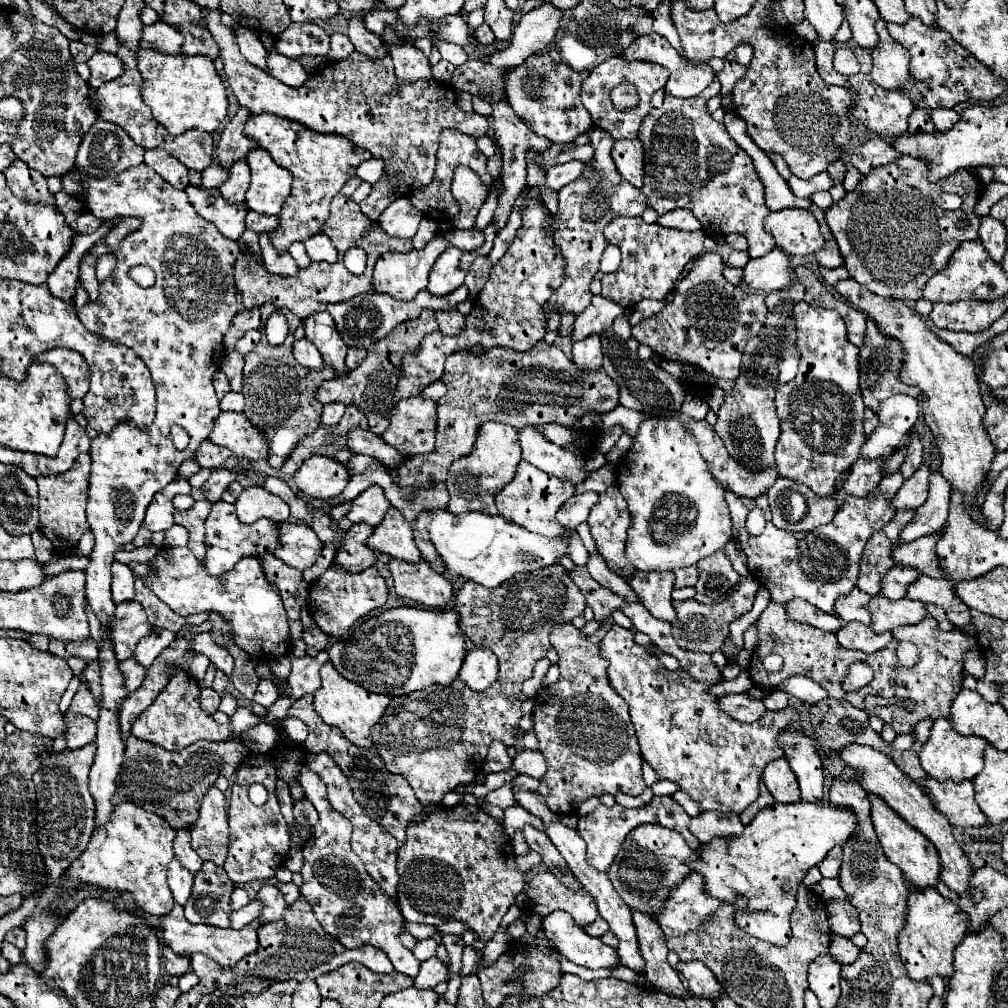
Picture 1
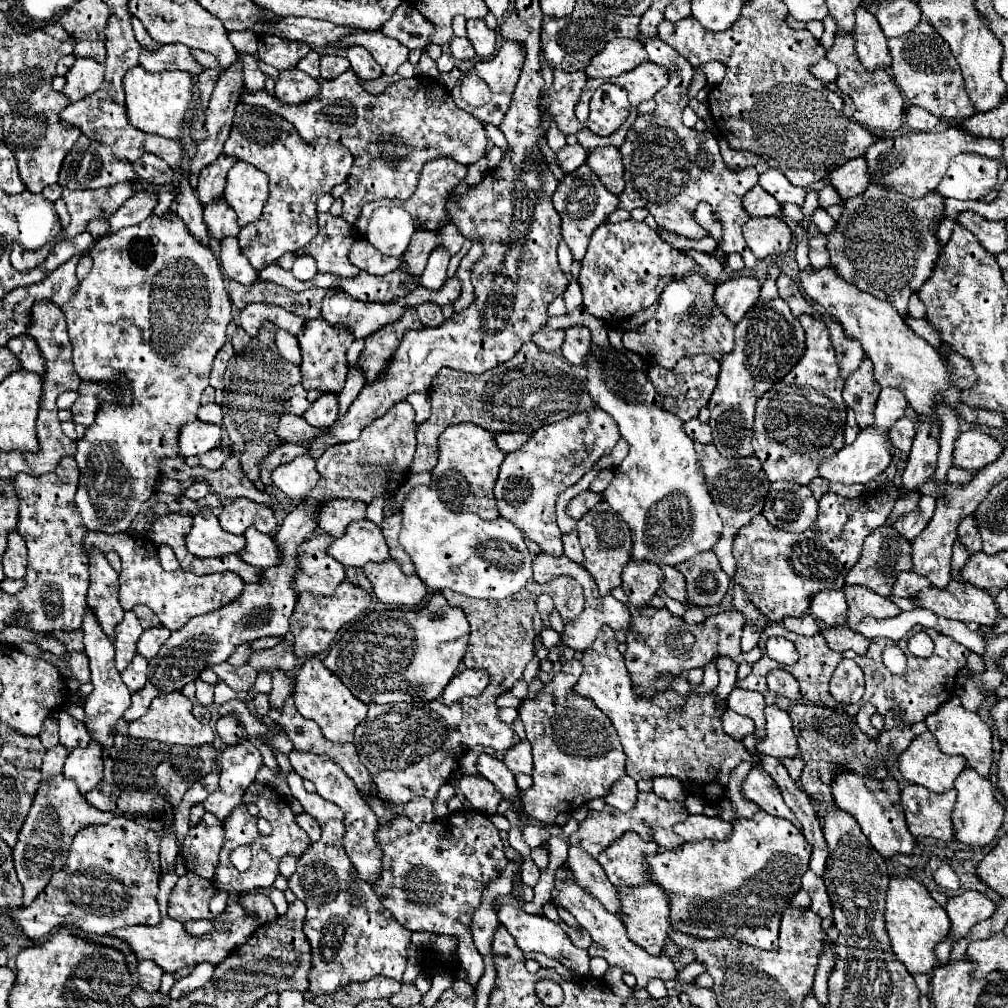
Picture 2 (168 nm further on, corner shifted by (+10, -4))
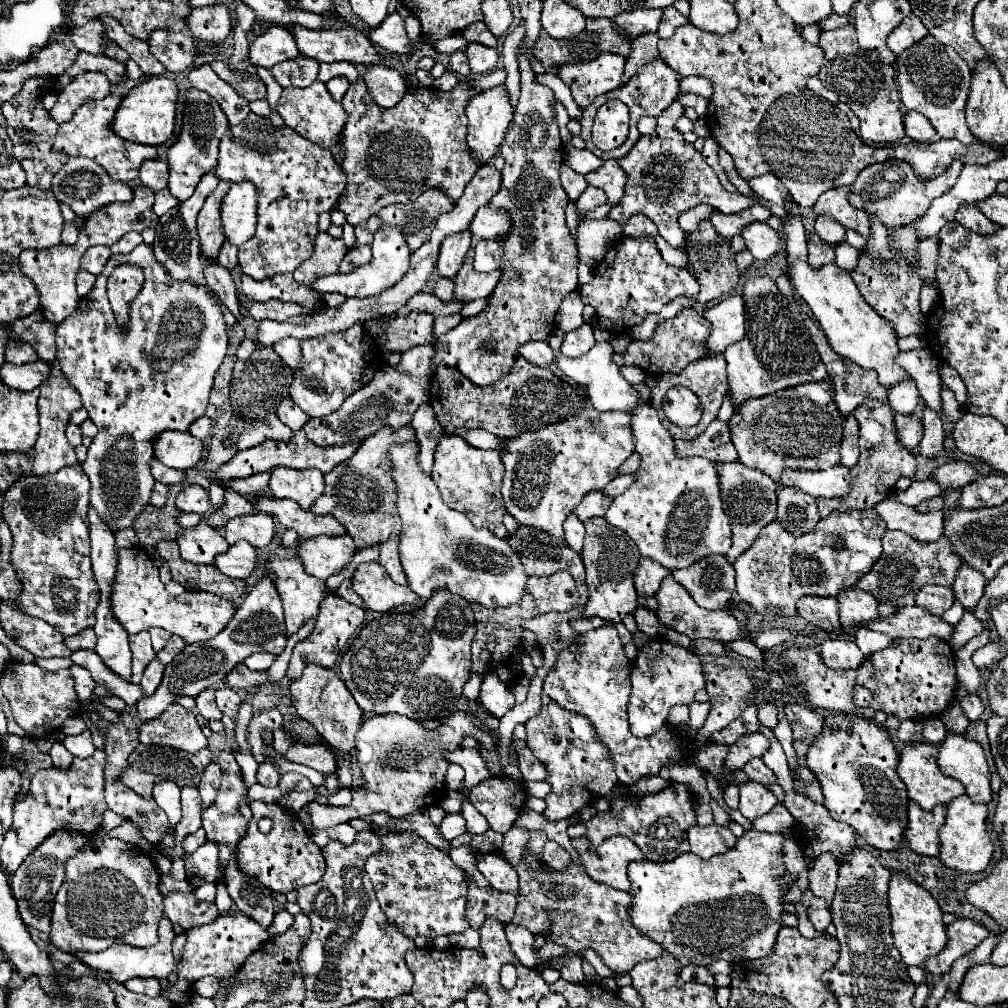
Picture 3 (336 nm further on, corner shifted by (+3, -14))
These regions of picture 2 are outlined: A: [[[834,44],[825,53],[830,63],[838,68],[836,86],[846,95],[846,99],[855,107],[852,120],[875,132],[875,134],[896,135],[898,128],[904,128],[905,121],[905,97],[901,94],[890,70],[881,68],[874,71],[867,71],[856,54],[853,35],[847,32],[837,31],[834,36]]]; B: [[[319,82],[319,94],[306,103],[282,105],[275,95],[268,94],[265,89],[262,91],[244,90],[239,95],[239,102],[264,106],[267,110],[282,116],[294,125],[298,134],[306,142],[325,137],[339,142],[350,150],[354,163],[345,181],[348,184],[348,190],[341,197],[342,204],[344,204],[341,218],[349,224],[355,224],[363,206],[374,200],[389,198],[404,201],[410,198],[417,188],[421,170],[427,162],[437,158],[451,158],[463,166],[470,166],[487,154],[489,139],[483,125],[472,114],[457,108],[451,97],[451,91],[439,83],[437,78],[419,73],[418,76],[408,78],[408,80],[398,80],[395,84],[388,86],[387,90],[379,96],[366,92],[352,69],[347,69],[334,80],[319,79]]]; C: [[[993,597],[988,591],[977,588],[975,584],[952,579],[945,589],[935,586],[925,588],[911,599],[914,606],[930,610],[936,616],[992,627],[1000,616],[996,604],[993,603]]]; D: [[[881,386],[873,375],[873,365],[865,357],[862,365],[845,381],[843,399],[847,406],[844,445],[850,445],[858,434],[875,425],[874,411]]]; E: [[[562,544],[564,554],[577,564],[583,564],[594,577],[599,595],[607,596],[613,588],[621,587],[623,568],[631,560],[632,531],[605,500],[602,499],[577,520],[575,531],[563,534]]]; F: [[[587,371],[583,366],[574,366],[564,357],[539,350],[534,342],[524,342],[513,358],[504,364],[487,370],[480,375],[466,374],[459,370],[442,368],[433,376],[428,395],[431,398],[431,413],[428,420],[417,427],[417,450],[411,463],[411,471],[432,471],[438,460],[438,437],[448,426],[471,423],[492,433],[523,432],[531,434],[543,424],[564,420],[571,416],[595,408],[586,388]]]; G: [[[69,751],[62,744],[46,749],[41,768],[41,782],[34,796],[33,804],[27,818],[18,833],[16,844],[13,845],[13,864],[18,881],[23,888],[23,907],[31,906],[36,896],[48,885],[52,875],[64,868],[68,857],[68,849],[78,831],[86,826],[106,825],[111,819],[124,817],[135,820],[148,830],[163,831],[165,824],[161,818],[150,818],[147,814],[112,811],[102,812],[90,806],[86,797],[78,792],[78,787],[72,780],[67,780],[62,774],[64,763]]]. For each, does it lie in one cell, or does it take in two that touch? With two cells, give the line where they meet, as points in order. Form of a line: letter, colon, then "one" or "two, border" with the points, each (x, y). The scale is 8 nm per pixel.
A: one
B: one
C: one
D: two, border (847, 408), (849, 407), (853, 411), (855, 424), (859, 431)
E: two, border (576, 530), (578, 543), (582, 550), (583, 563)
F: one
G: one

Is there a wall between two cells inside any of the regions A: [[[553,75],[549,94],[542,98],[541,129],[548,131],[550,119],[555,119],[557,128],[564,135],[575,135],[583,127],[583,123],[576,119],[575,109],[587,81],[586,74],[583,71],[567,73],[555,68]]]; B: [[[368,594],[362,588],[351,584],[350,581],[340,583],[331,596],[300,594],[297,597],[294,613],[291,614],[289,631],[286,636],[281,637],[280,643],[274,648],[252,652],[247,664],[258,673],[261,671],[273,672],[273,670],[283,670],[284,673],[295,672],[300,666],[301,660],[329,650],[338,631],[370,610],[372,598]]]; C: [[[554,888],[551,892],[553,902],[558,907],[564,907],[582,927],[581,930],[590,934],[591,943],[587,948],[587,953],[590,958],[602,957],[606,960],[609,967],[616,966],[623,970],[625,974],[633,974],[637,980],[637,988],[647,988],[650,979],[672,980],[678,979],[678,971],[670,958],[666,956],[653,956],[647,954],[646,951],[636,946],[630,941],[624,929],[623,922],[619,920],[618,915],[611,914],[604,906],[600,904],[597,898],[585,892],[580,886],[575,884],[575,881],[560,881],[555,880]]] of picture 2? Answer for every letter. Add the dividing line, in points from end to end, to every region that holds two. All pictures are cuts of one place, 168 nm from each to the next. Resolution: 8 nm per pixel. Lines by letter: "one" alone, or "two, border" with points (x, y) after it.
A: one
B: two, border (288, 631), (293, 635), (293, 653), (300, 661)
C: one

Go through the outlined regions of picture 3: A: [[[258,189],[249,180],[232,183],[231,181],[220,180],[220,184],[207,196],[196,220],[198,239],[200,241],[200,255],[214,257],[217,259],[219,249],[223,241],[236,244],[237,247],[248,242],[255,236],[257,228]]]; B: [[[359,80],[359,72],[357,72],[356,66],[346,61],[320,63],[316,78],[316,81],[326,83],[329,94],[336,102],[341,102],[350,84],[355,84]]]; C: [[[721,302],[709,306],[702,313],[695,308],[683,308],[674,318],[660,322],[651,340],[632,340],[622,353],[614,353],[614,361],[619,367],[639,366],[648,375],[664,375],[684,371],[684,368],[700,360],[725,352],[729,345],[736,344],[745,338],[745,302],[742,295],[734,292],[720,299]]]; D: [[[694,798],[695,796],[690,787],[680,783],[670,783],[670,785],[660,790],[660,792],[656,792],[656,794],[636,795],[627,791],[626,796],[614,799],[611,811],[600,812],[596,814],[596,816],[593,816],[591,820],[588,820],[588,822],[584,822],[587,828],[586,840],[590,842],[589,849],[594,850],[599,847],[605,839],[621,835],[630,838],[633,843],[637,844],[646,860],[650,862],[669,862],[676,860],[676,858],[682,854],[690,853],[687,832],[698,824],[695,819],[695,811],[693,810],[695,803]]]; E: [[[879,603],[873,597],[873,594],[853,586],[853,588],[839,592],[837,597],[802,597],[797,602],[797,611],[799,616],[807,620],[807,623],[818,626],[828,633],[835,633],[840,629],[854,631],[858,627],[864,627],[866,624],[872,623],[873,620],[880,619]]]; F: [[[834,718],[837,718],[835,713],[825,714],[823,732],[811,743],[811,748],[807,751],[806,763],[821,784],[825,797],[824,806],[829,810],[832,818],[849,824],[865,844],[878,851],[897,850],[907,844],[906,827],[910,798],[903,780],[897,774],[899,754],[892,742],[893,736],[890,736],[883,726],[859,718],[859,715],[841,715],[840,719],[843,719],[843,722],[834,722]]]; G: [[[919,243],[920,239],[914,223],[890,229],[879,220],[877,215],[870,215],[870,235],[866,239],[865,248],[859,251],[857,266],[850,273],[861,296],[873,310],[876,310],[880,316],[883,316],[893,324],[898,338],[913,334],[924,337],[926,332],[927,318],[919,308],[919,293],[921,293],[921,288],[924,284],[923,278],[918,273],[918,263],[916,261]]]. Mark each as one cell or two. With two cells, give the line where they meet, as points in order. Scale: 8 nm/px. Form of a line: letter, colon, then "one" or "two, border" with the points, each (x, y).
A: two, border (232, 183), (220, 203), (221, 224), (225, 238)
B: two, border (325, 82), (337, 75), (342, 75), (350, 83)
C: two, border (702, 313), (703, 317), (710, 324), (707, 346), (716, 354)
D: one
E: two, border (836, 597), (839, 621), (842, 628)
F: one
G: one

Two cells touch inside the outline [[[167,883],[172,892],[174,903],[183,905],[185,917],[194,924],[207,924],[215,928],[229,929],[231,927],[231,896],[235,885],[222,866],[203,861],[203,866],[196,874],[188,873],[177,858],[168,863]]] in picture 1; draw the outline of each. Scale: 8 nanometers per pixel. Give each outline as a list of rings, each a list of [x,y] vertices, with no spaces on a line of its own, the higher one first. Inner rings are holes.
[[[177,858],[168,863],[167,883],[172,892],[174,903],[185,905],[193,886],[193,874],[188,873],[187,868],[182,867]]]
[[[203,861],[200,871],[193,875],[193,886],[183,910],[194,924],[207,924],[215,928],[231,927],[231,896],[237,888],[222,866]]]

